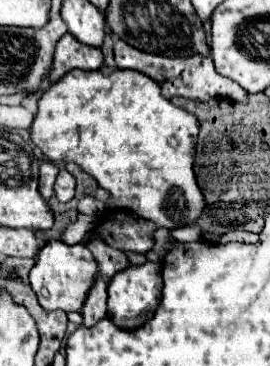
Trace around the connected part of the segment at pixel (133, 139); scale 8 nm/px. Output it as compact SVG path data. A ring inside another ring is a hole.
M115 69L111 71L109 75L105 75L103 71L69 71L61 81L53 83L39 99L39 111L35 115L35 121L31 125L31 141L55 163L63 161L73 161L77 163L81 169L85 169L89 175L95 177L95 181L99 183L99 187L103 187L105 191L109 191L111 199L106 203L107 209L127 209L137 213L139 217L143 219L151 219L157 223L157 227L163 227L163 229L177 229L177 227L185 227L185 225L191 225L195 223L201 213L203 213L203 207L207 205L205 203L205 197L201 193L201 189L197 187L197 181L195 181L195 173L193 173L193 159L195 159L195 139L199 135L199 121L195 115L187 113L185 109L181 107L175 107L169 99L165 99L161 95L161 87L159 83L155 83L151 77L143 75L143 73L137 73L137 71L121 71L121 69ZM179 191L183 195L183 205L177 205L175 201L171 201L171 195Z

